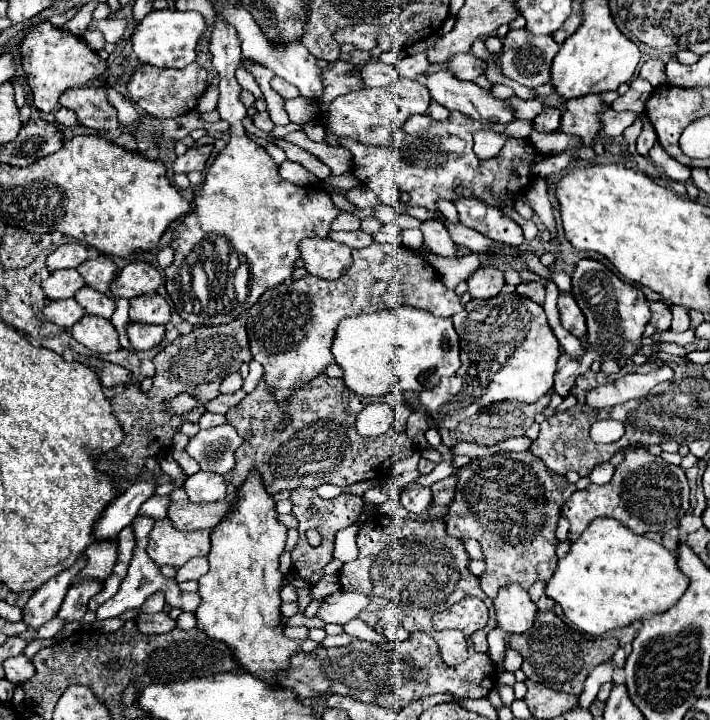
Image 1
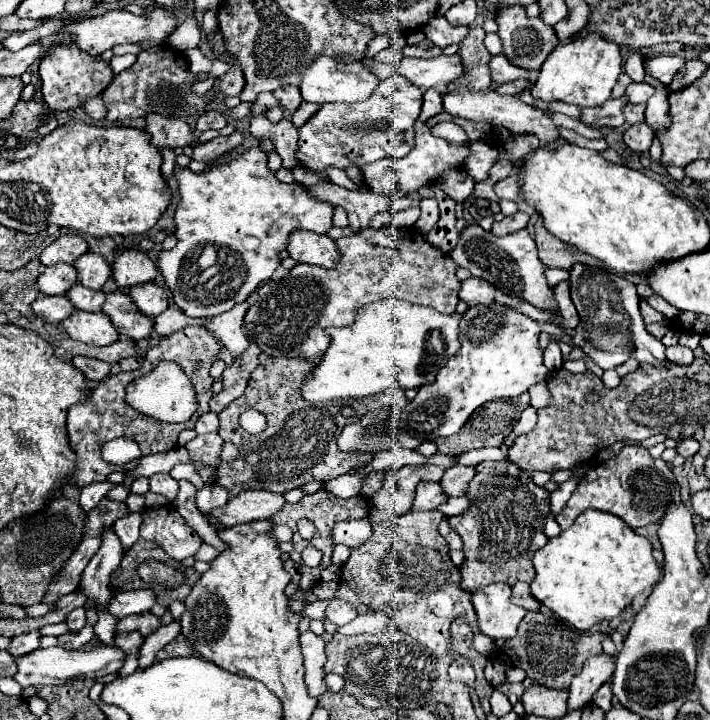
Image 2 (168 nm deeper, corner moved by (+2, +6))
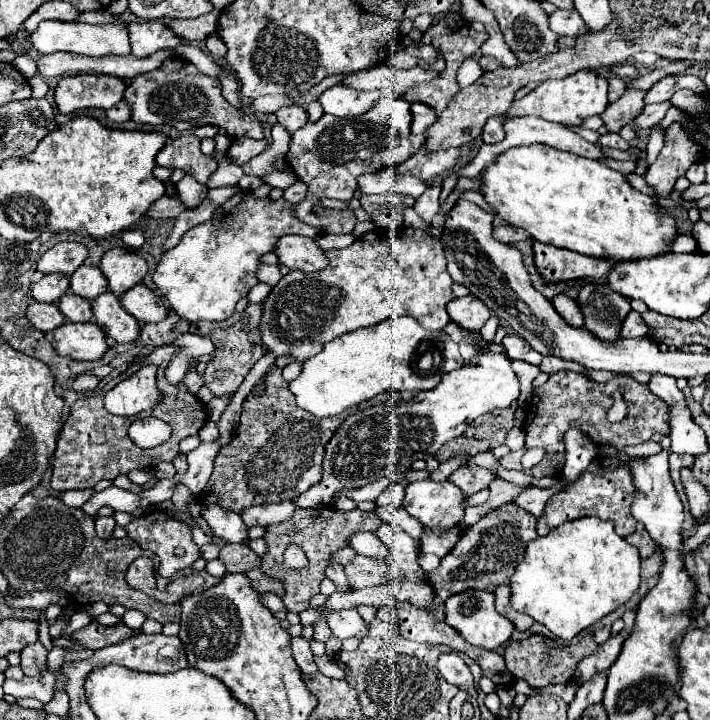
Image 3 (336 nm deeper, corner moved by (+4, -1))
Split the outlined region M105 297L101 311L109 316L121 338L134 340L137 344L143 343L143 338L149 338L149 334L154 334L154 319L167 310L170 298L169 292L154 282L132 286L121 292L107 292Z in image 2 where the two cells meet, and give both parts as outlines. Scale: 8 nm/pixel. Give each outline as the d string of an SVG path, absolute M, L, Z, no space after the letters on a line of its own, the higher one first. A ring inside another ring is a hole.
M154 282L143 283L126 289L135 307L148 318L155 319L169 306L169 292L159 288Z
M125 290L107 292L105 297L101 311L109 316L121 338L134 340L139 344L144 342L143 338L154 334L154 319L142 314Z

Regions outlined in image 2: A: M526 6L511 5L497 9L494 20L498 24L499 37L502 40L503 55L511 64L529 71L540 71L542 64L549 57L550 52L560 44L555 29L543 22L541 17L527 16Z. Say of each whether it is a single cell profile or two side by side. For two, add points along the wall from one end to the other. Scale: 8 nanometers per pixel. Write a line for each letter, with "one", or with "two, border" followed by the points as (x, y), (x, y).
A: one

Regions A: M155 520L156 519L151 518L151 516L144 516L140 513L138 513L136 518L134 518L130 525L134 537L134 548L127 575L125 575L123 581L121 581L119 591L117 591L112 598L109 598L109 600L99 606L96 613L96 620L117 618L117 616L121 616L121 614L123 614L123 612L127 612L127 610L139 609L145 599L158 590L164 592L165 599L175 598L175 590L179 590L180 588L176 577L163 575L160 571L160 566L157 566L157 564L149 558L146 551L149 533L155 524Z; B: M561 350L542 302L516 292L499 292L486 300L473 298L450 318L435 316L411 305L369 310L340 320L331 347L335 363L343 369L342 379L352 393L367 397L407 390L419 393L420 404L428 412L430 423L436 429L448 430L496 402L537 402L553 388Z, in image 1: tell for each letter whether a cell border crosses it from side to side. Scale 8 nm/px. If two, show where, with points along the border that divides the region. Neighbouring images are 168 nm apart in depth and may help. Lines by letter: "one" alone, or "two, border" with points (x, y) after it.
A: one
B: two, border (452, 317), (459, 341), (460, 365), (450, 376), (444, 376), (436, 385), (419, 393)

